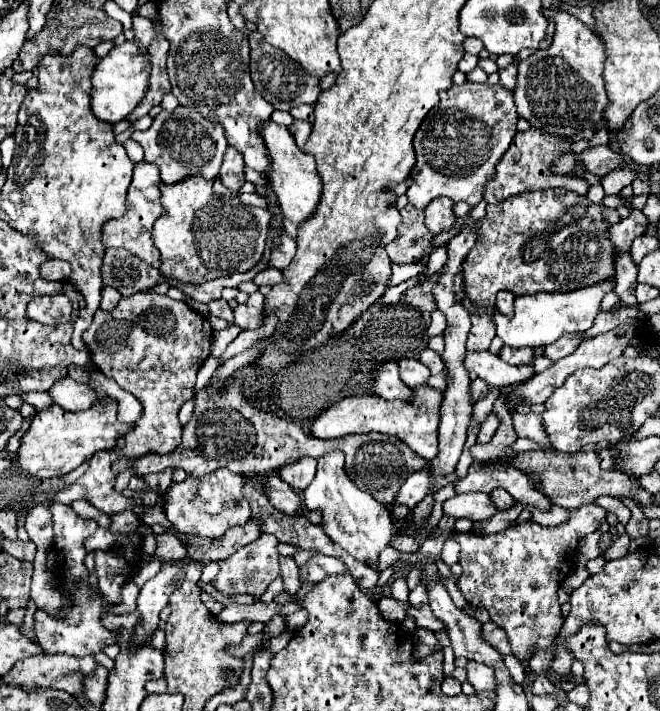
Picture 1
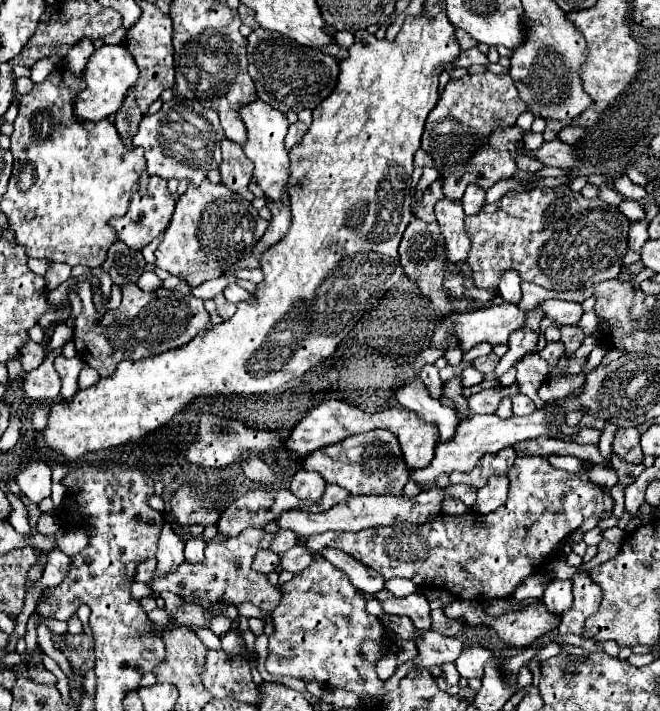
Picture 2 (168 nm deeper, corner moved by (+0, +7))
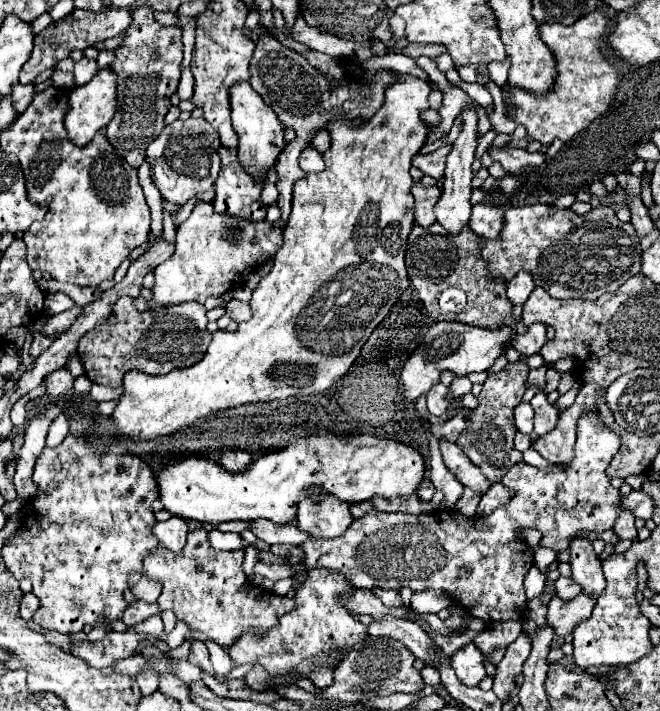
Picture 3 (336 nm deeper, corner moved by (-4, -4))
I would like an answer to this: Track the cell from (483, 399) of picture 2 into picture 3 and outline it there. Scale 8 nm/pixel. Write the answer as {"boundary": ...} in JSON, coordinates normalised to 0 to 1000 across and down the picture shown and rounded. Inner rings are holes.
{"boundary":[[[697,574],[694,582],[691,582],[688,588],[682,588],[679,594],[673,594],[673,596],[658,596],[658,599],[655,599],[658,613],[661,613],[661,616],[676,613],[679,619],[691,622],[691,616],[694,616],[694,613],[709,602],[709,596],[712,596],[712,579],[715,579],[715,574]]]}

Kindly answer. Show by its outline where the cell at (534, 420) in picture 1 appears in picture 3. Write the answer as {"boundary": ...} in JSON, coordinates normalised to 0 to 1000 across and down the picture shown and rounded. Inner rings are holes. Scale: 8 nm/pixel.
{"boundary":[[[788,565],[779,574],[779,594],[782,594],[785,605],[794,610],[803,610],[809,605],[809,577],[800,565]]]}

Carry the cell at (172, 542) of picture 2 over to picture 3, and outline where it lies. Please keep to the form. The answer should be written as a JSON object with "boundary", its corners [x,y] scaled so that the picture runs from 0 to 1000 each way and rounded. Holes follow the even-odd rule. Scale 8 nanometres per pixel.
{"boundary":[[[261,726],[252,734],[239,734],[233,743],[233,754],[239,757],[242,768],[273,779],[276,771],[282,768],[282,754],[285,754],[285,740],[279,734],[279,729]]]}

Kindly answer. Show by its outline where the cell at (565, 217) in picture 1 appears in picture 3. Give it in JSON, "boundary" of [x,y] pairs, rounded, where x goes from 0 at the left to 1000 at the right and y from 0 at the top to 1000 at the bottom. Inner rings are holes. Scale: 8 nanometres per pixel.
{"boundary":[[[833,287],[770,293],[764,318],[752,338],[727,338],[727,363],[748,391],[776,394],[788,380],[806,385],[809,399],[821,402],[836,419],[903,422],[970,383],[970,335],[955,312],[939,312],[924,290],[897,293],[879,304],[864,293],[845,295]]]}

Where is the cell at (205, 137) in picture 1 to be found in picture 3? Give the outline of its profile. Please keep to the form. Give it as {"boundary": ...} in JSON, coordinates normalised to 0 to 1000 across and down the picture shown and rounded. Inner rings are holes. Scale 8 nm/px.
{"boundary":[[[282,166],[267,169],[242,186],[242,191],[224,203],[221,208],[221,228],[227,231],[230,253],[242,267],[245,278],[264,287],[282,287],[297,273],[315,267],[333,239],[333,191],[309,166]]]}

